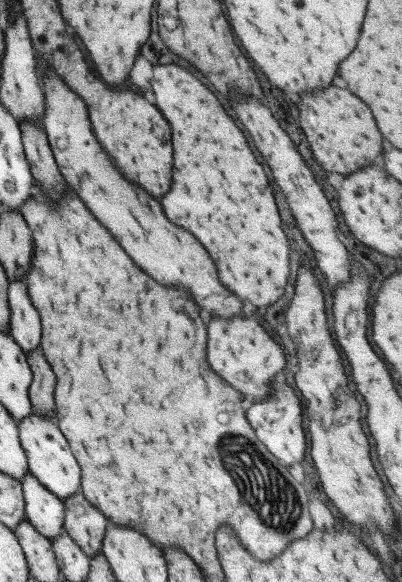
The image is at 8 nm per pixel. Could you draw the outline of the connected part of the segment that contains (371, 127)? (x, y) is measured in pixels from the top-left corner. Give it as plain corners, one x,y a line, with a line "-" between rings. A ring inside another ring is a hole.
327,87
317,93
305,93
299,99
299,123
305,131
315,159
325,171
349,175
363,165
371,165
383,151
383,137
375,125
369,107
349,89

